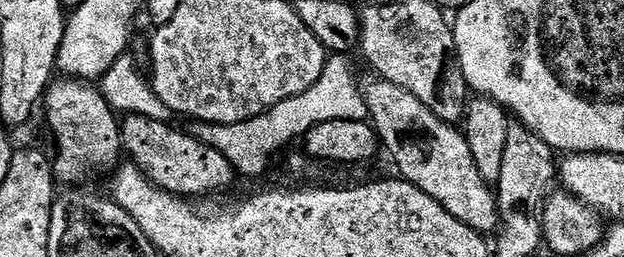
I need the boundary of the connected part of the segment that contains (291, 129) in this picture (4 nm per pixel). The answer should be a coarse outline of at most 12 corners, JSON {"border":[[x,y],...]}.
{"border":[[346,55],[321,78],[236,124],[195,122],[190,134],[263,176],[274,152],[321,122],[368,119]]}

